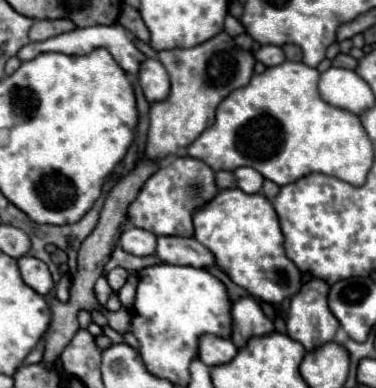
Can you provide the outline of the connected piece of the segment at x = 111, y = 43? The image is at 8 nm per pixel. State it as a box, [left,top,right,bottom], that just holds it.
[17,25,147,75]

